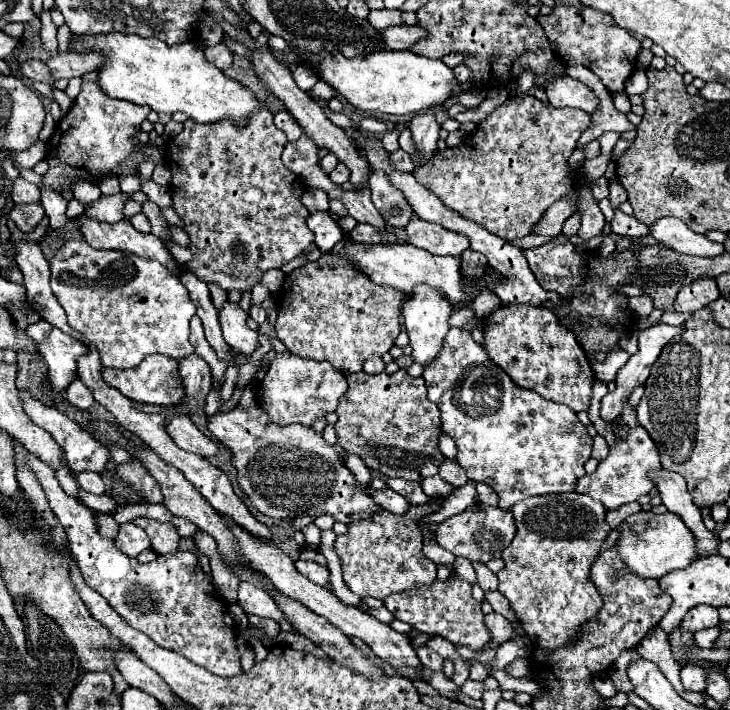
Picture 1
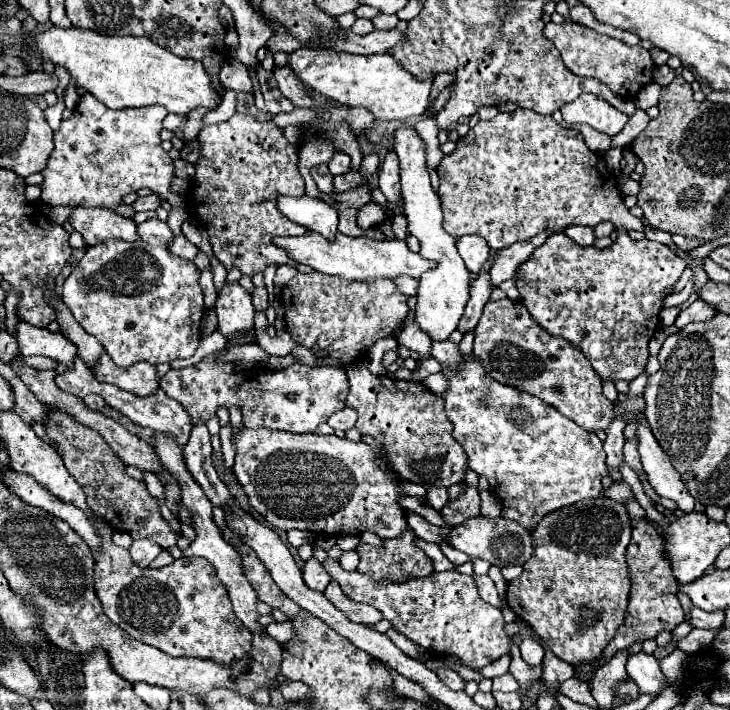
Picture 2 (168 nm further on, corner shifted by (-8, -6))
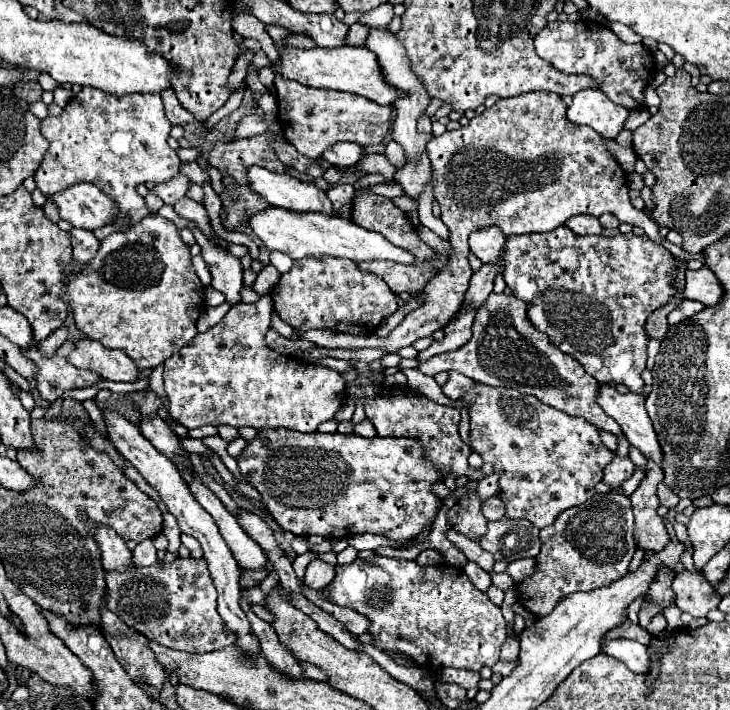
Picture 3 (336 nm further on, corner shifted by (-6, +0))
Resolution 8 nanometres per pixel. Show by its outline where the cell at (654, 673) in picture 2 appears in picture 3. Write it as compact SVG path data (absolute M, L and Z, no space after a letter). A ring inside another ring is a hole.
M630 639L606 641L604 653L616 657L618 661L622 661L628 669L632 669L636 673L648 671L648 649L646 649L646 645L642 645L638 641L630 641Z

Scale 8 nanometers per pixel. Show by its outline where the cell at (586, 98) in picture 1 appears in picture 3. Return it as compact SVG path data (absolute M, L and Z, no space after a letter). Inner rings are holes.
M582 89L568 107L568 119L576 125L588 125L606 139L616 139L624 129L628 109L612 103L598 89Z

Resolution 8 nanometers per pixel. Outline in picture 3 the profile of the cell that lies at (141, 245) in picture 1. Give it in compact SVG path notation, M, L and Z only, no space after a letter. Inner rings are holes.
M90 183L72 185L54 197L48 197L60 213L60 219L70 221L80 229L98 229L110 223L114 217L114 201L110 201L100 189Z

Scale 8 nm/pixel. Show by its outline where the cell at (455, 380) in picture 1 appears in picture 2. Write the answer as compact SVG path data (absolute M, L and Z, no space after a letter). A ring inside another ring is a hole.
M452 341L432 343L432 357L442 365L442 375L448 379L448 389L442 399L446 415L454 425L452 437L468 453L468 467L488 479L490 491L500 499L502 515L506 519L518 521L526 529L534 529L540 517L548 511L556 511L582 499L596 499L602 493L600 479L608 475L608 471L602 441L596 437L596 433L582 429L534 395L520 393L498 383L496 379L490 379L480 359L474 355L464 355Z

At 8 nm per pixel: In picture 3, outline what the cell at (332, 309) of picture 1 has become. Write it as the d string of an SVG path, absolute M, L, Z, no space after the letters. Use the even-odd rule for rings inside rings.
M304 257L302 261L294 261L292 269L280 275L280 281L270 291L272 303L276 313L294 329L310 331L310 329L330 329L336 333L350 333L350 335L370 335L376 331L382 319L392 315L398 309L396 295L386 285L386 281L378 275L364 273L356 267L354 261L336 259L336 257Z

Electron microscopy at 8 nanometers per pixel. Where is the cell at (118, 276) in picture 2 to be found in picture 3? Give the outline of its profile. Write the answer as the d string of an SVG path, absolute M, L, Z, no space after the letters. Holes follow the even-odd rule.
M150 215L126 233L112 233L82 271L68 285L68 299L76 327L90 339L100 341L108 349L124 351L140 369L158 367L170 355L178 353L198 331L196 321L204 311L204 287L194 273L188 245L180 239L176 225L160 215Z

